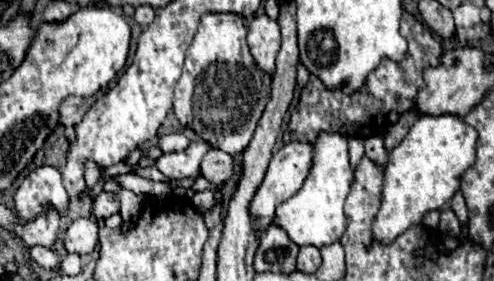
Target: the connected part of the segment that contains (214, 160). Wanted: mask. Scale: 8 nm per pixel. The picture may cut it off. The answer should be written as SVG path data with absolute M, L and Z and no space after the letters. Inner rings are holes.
M210 149L202 159L200 173L212 185L222 187L234 173L234 157L228 155L226 151L222 151L222 149Z

